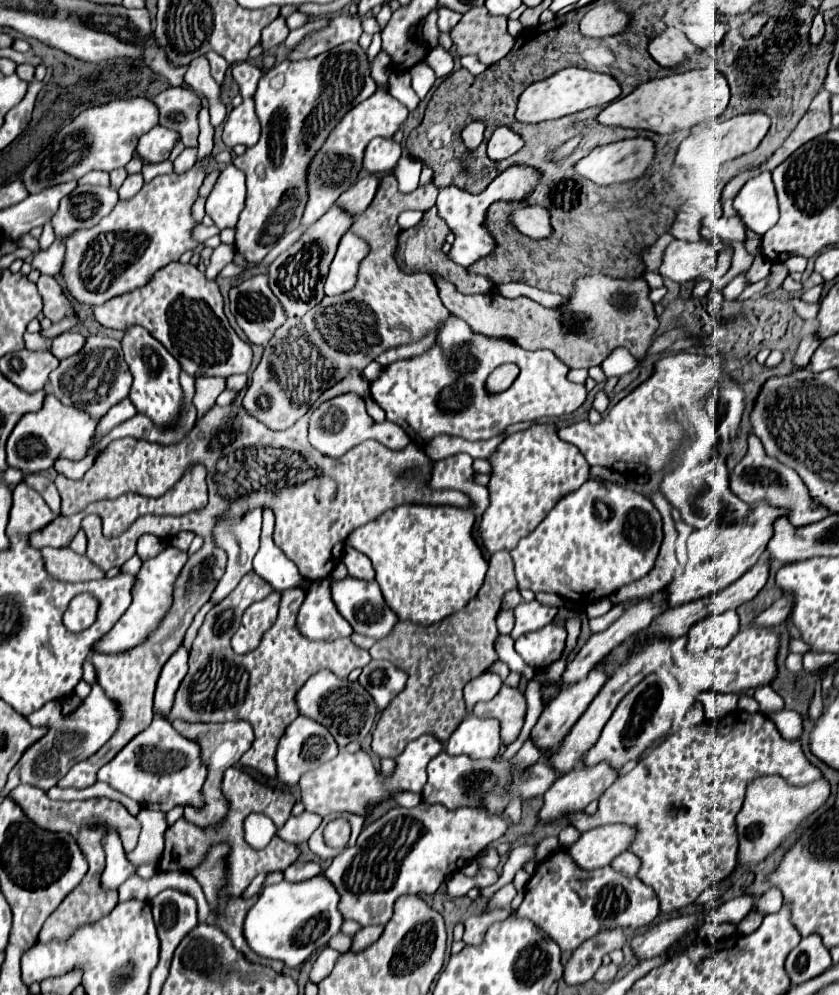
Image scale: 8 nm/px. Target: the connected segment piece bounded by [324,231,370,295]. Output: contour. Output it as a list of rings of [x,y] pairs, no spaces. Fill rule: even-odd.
[[[348,231],[342,237],[338,253],[330,265],[330,273],[324,283],[324,295],[340,295],[344,291],[350,291],[356,285],[358,267],[368,253],[368,243],[352,231]]]

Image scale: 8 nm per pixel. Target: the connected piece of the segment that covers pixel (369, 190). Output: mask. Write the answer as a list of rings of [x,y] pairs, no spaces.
[[[370,175],[370,177],[356,181],[348,191],[344,191],[338,197],[338,201],[336,201],[338,207],[346,209],[352,215],[360,215],[372,203],[376,189],[378,189],[378,183],[380,183],[380,177],[376,177],[376,175]]]

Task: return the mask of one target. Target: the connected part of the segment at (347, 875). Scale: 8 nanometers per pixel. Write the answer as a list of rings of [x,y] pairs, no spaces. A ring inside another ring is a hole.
[[[422,805],[414,809],[396,807],[390,809],[382,819],[374,821],[366,829],[362,829],[354,847],[344,849],[338,857],[332,859],[330,867],[324,871],[326,879],[336,887],[340,895],[338,909],[344,919],[352,919],[366,925],[386,925],[392,919],[394,903],[400,895],[418,895],[418,893],[436,893],[440,883],[454,871],[460,871],[464,863],[472,861],[480,851],[488,849],[496,839],[500,839],[508,823],[502,813],[492,813],[486,807],[458,807],[446,809],[444,805],[428,805],[424,813]],[[352,861],[360,867],[362,873],[352,873]]]

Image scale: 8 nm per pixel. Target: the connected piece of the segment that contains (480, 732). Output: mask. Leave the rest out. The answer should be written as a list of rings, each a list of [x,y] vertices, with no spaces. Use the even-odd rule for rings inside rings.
[[[470,715],[450,735],[446,743],[448,755],[468,755],[472,759],[492,759],[500,753],[500,725],[492,719],[476,719]]]

